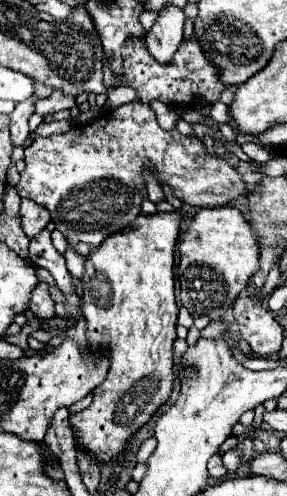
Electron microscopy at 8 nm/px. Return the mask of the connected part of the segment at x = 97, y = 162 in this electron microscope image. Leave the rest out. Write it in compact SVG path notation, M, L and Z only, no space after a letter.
M142 101L106 111L92 123L72 125L66 133L36 137L24 157L26 169L16 187L18 195L46 207L68 245L84 247L74 249L82 257L112 233L130 227L142 213L140 205L146 199L142 173L148 163L154 163L154 173L162 173L162 183L172 189L172 195L192 207L222 207L248 193L246 183L224 159L208 155L196 137L180 135L176 129L164 131L152 107Z

